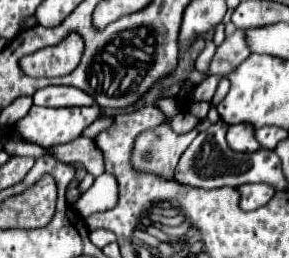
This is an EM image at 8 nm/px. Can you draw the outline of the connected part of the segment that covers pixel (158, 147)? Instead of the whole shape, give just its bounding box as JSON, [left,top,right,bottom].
[132,124,197,180]

